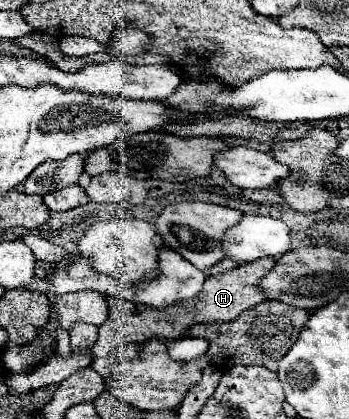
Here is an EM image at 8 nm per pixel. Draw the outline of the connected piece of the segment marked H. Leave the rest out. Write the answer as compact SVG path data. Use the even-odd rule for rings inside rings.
M261 259L261 261L247 263L247 265L239 265L221 277L207 277L203 291L197 297L193 297L189 301L179 301L163 311L147 307L147 305L123 301L123 299L109 295L107 297L109 299L109 317L99 327L99 337L91 351L95 357L105 357L111 351L115 351L117 347L123 347L129 343L141 343L141 341L147 341L157 335L163 339L183 339L187 329L197 323L233 321L233 319L237 319L237 315L241 311L265 301L261 279L265 277L265 273L269 273L273 269L273 265L277 265L277 261L279 259Z

